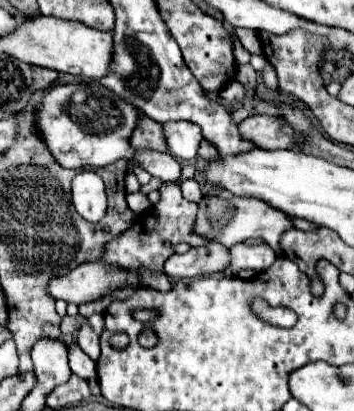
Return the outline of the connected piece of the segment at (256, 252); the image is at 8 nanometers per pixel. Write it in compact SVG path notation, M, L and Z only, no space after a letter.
M239 243L239 245L233 245L229 249L229 265L221 271L221 275L227 275L227 277L235 277L241 269L253 269L253 271L261 271L263 267L271 267L273 261L277 259L275 257L275 251L267 245L267 243L261 243L261 245L245 245L245 243Z

